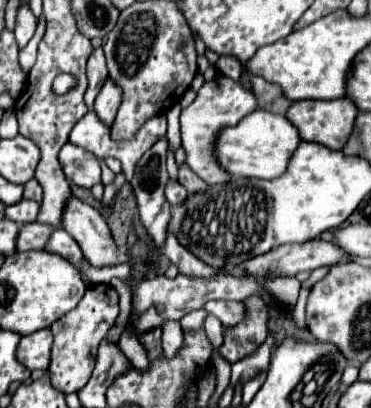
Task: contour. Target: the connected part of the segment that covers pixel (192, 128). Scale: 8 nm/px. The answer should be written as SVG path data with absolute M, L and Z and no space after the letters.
M215 76L211 82L203 84L201 90L197 92L197 98L191 106L183 108L181 112L181 140L183 140L183 150L187 154L185 164L189 164L189 168L201 176L201 180L205 180L209 186L211 184L227 184L233 176L221 168L219 160L217 160L217 136L221 134L221 130L235 126L241 122L241 118L245 118L247 114L251 114L257 108L255 96L239 82L233 82L231 78L225 76Z

